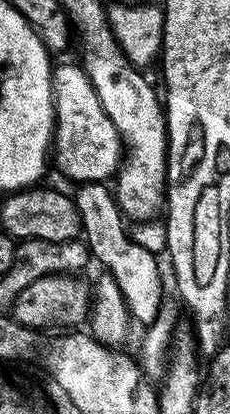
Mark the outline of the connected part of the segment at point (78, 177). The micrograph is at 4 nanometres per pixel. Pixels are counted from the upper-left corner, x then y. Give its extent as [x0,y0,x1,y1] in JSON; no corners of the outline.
[51,64,125,183]

